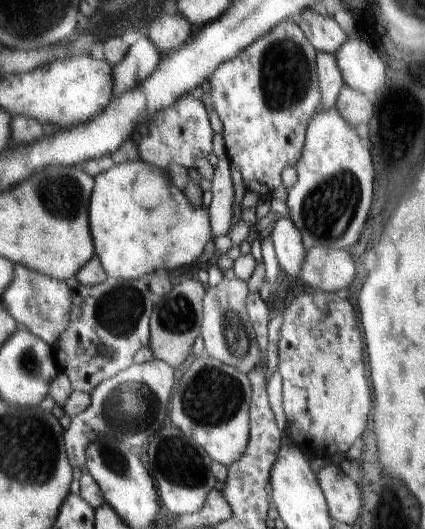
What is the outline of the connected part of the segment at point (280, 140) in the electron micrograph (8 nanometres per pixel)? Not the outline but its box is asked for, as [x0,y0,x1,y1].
[208,21,323,201]

